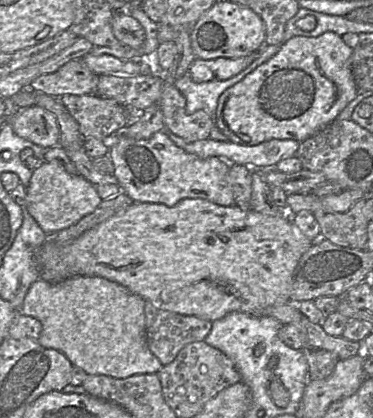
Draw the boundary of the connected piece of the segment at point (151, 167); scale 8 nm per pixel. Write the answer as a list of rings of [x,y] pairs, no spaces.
[[[164,131],[148,139],[135,140],[121,134],[109,141],[109,156],[119,186],[134,202],[175,206],[186,198],[205,199],[221,206],[233,206],[233,191],[227,182],[230,163],[219,157],[202,159],[178,147]]]

